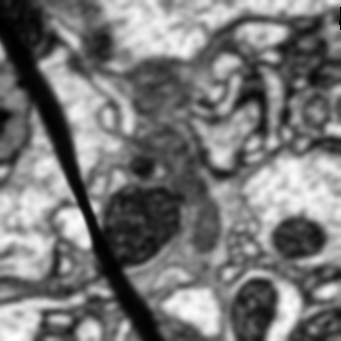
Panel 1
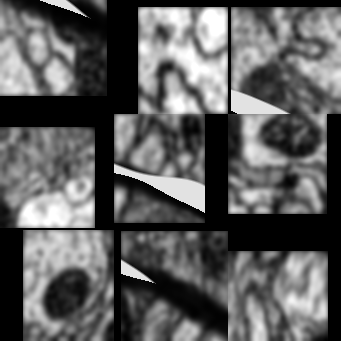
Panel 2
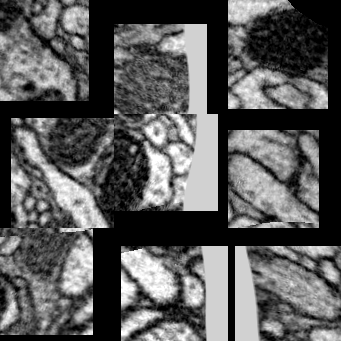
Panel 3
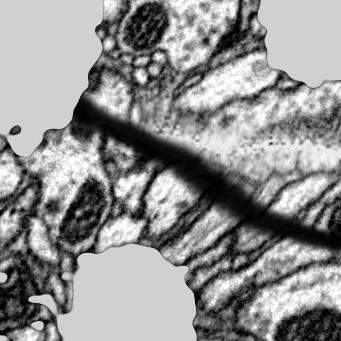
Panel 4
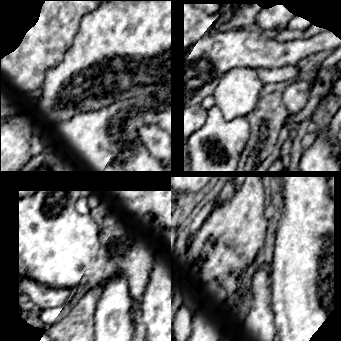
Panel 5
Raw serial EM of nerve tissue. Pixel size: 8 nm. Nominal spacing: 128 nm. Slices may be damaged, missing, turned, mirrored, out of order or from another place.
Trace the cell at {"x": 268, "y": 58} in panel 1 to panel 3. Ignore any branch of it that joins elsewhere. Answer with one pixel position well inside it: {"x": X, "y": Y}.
{"x": 80, "y": 19}

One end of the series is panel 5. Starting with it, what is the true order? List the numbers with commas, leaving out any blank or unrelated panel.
5, 4, 3, 2, 1

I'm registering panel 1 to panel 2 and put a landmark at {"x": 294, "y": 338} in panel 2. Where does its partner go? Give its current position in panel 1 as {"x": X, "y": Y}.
{"x": 116, "y": 331}

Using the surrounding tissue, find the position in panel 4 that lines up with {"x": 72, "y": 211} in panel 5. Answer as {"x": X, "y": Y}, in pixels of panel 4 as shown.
{"x": 159, "y": 39}

